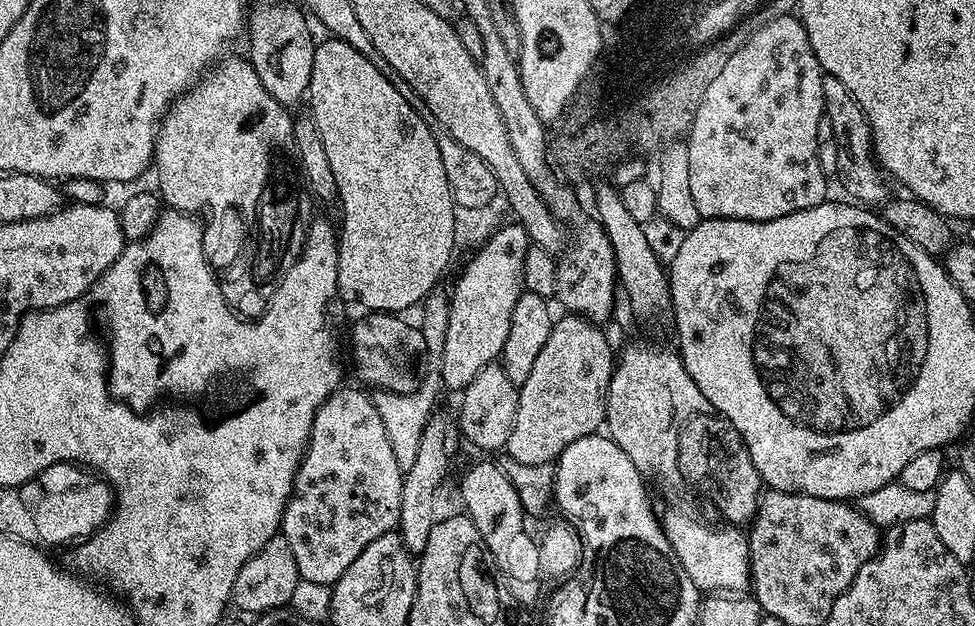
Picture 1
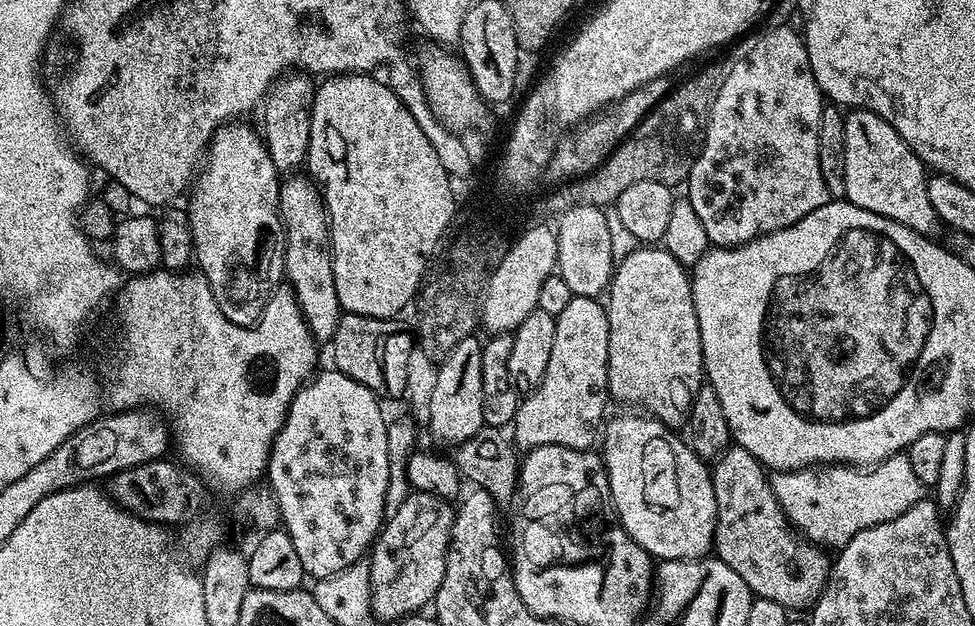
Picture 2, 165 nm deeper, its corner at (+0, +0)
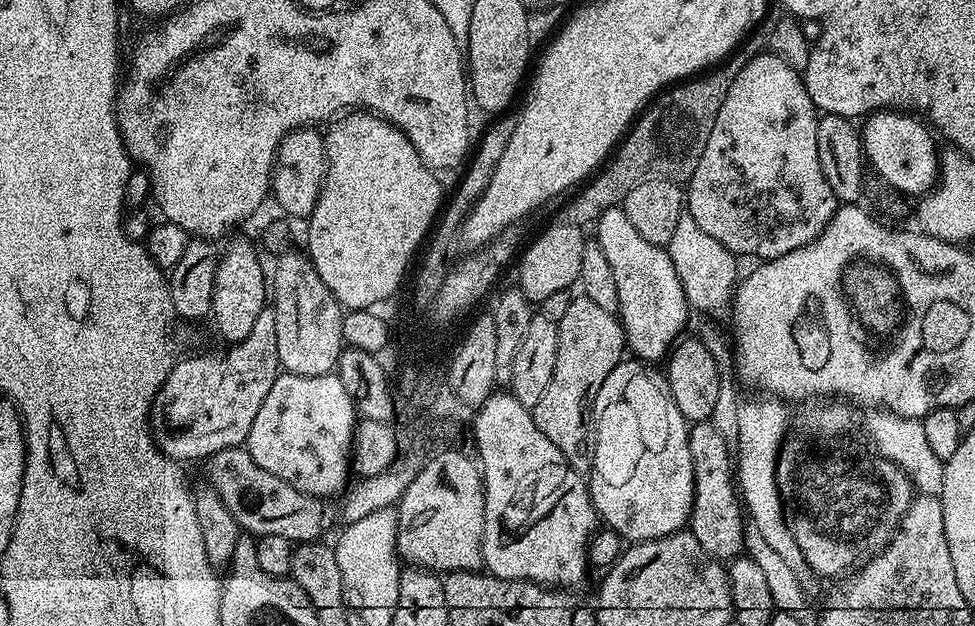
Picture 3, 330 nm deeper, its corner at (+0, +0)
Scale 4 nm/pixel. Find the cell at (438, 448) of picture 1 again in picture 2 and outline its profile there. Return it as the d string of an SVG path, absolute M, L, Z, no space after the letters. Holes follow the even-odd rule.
M475 335L468 336L450 351L450 354L444 361L438 364L437 382L434 385L434 392L430 397L429 416L426 419L426 425L432 436L436 440L441 440L444 444L455 446L466 442L466 438L474 438L478 430L485 427L484 415L482 414L482 344Z

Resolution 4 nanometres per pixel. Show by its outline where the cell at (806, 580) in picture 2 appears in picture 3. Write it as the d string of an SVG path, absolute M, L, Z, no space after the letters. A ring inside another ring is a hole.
M710 422L693 423L688 430L688 441L694 474L694 498L687 527L694 534L694 538L698 538L702 550L706 550L721 562L731 561L745 551L746 512L738 499L734 472L730 467L734 456L730 451L729 441L724 440Z

